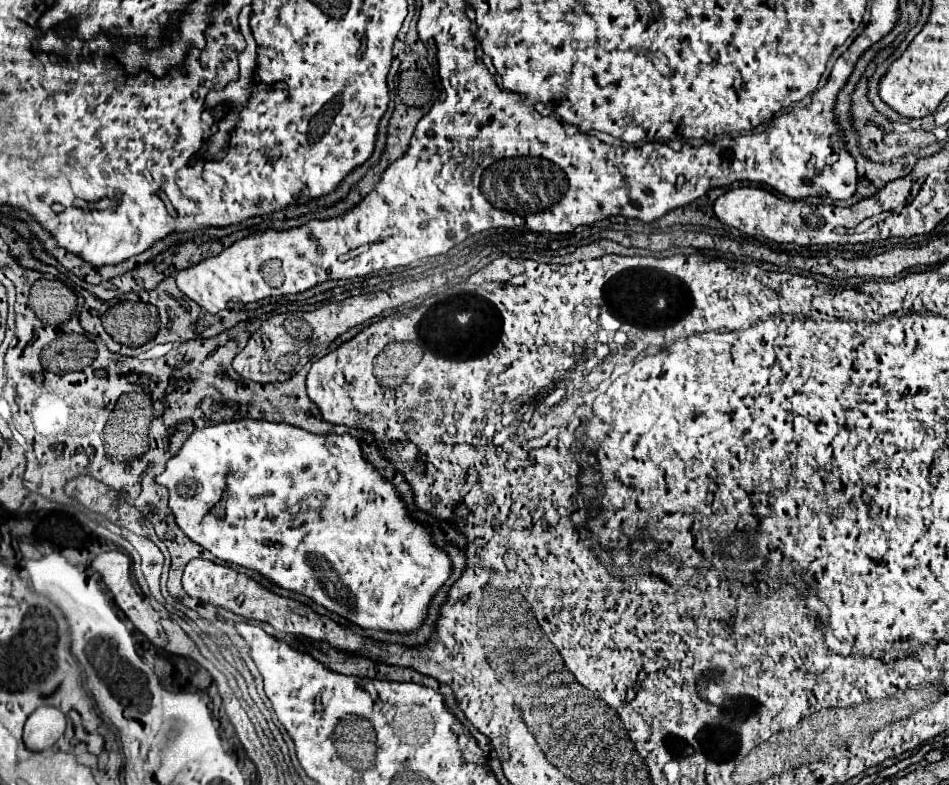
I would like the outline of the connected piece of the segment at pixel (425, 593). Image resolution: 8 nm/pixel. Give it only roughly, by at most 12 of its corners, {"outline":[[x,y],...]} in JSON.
{"outline":[[195,431],[189,539],[363,629],[451,559],[351,435]]}

